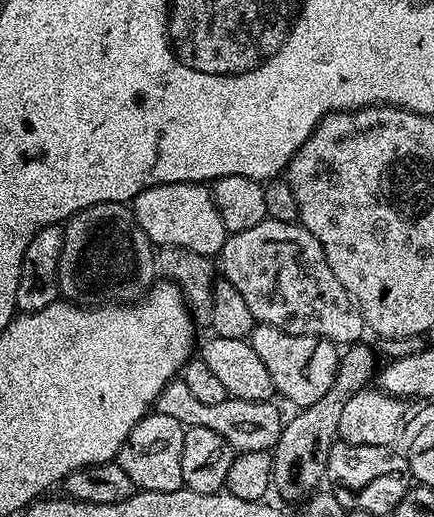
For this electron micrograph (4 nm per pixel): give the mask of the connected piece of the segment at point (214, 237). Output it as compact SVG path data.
M197 181L153 185L134 196L132 212L136 223L155 247L179 245L181 249L196 251L213 258L221 254L222 245L228 236L213 192Z

